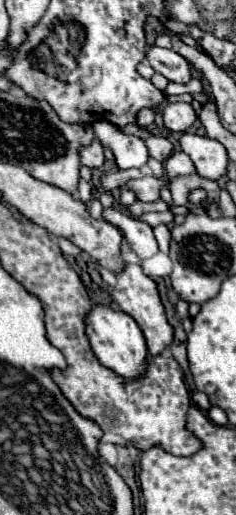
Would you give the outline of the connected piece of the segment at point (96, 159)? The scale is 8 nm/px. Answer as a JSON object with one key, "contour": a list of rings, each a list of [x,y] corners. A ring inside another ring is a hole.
{"contour":[[[93,140],[88,147],[81,148],[81,163],[89,169],[99,169],[105,163],[103,146],[98,140]]]}

